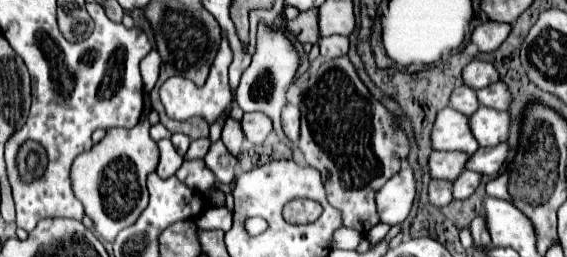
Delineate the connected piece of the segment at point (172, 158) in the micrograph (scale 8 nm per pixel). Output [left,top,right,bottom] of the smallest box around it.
[156,140,184,178]

